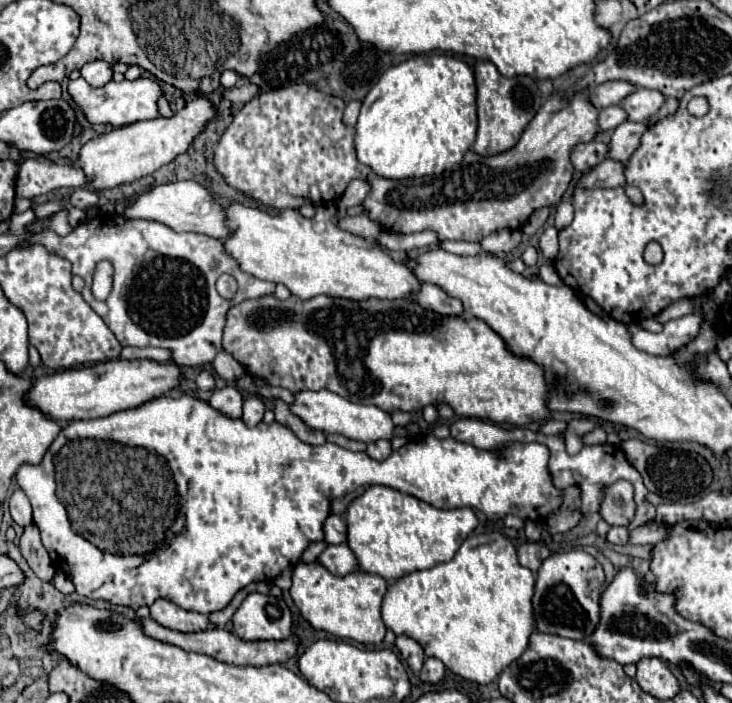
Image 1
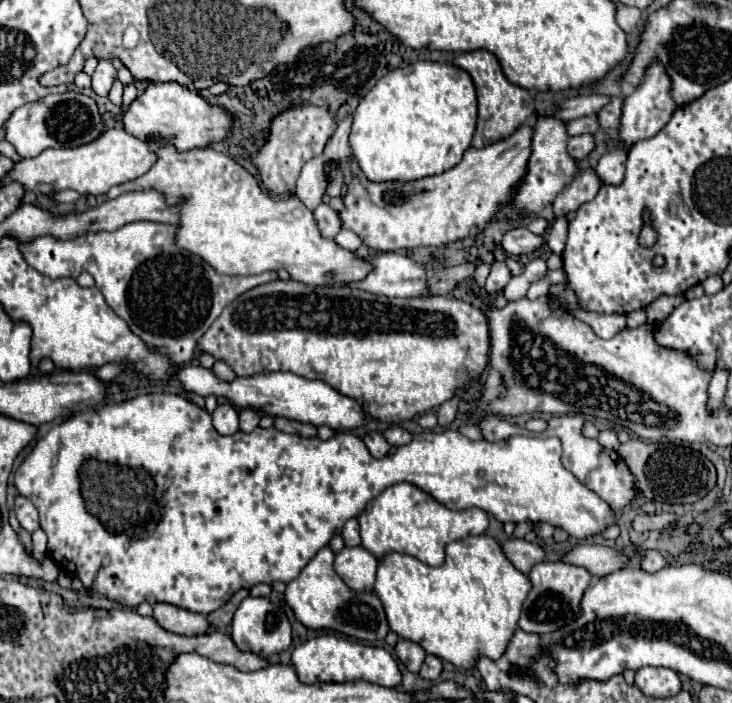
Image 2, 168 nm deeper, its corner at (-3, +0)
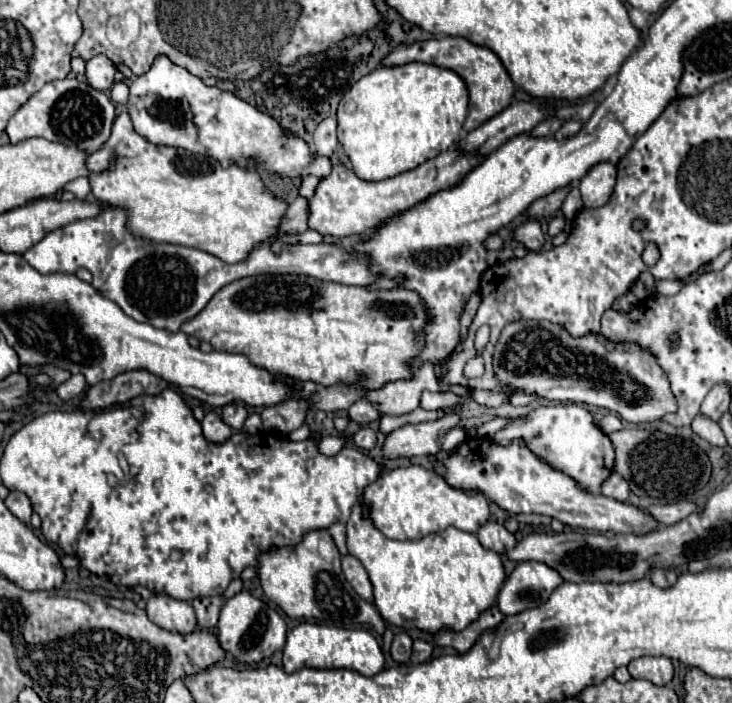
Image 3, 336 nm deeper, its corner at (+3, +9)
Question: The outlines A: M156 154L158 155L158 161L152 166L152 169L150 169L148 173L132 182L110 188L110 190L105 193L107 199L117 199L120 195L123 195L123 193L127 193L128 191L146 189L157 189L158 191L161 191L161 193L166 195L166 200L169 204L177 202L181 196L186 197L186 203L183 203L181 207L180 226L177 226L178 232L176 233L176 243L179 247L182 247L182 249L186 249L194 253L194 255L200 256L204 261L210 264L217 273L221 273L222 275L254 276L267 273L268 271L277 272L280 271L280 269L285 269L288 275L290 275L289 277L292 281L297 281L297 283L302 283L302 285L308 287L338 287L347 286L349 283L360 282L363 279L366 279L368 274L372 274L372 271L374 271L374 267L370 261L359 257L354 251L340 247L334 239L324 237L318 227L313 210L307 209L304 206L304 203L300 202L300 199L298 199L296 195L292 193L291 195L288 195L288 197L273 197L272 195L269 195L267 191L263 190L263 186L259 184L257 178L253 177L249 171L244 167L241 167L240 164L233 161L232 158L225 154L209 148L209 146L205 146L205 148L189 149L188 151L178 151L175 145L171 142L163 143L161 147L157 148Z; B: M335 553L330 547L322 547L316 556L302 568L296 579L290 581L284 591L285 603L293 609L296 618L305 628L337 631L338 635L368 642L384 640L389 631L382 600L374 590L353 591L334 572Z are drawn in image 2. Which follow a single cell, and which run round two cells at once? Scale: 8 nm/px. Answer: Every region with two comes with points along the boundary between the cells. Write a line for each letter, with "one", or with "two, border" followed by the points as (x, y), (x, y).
A: one
B: one

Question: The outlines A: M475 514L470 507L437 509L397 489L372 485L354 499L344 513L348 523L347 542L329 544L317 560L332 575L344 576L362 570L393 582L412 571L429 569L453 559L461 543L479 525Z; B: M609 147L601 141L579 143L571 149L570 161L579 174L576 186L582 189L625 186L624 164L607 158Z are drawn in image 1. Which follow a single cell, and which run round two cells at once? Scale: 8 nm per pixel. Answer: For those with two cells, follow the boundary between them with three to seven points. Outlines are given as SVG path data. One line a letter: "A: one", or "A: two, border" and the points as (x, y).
A: two, border (346, 542), (355, 555), (360, 569)
B: two, border (606, 158), (592, 167), (579, 175)

